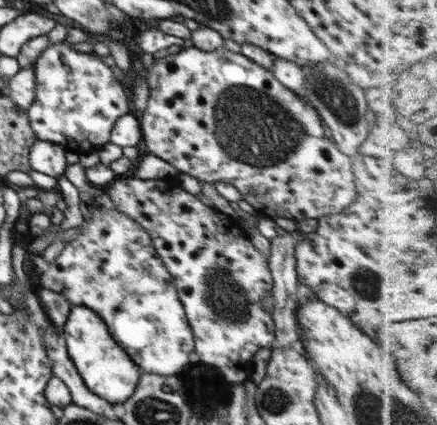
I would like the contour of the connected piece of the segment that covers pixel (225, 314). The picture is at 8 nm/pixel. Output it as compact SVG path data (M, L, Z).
M133 177L115 180L108 194L115 209L135 219L149 233L155 251L175 277L179 299L185 305L189 326L193 330L194 351L199 355L199 361L217 367L229 382L245 383L248 376L242 372L242 364L259 349L271 348L275 341L276 325L272 315L260 305L264 296L272 292L274 284L268 265L269 257L257 251L245 230L227 214L207 207L195 195L187 193L182 187L169 185L164 179Z

